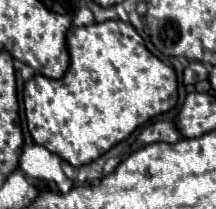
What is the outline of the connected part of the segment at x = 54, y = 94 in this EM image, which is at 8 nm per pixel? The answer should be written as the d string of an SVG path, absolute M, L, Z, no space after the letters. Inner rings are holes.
M110 19L86 27L70 27L66 33L66 43L70 51L70 67L64 73L64 77L48 79L44 75L34 75L24 85L24 109L28 131L34 143L46 147L62 161L74 167L86 165L110 151L116 143L124 141L136 127L140 127L154 115L170 111L176 105L178 83L174 69L162 63L146 49L144 39L136 33L136 29L130 23Z

